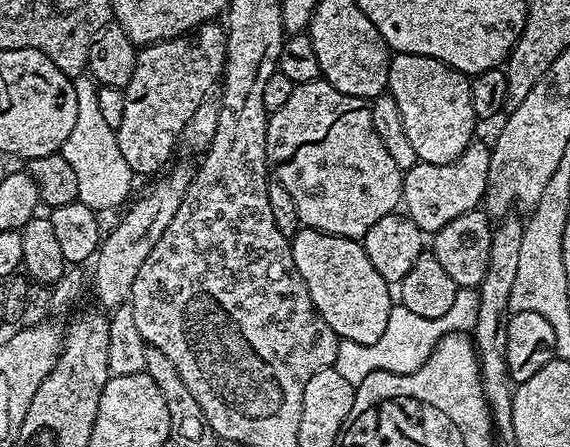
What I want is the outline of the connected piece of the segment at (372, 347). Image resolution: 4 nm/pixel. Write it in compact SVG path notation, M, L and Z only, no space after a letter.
M457 288L454 306L442 314L442 318L418 318L418 314L410 314L402 306L394 306L390 310L390 318L386 322L386 330L382 330L382 338L378 342L359 344L349 340L340 340L336 346L335 369L346 382L354 386L375 372L397 372L406 375L418 370L430 358L430 354L438 346L443 336L468 334L476 327L478 318L479 291L470 288Z

